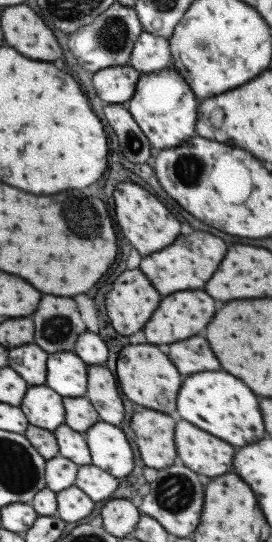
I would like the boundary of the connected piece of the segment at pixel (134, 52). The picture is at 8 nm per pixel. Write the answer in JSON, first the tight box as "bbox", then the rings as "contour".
{"bbox":[128,32,170,73],"contour":[[[142,32],[134,41],[128,62],[140,73],[158,72],[169,64],[170,56],[167,39]]]}

